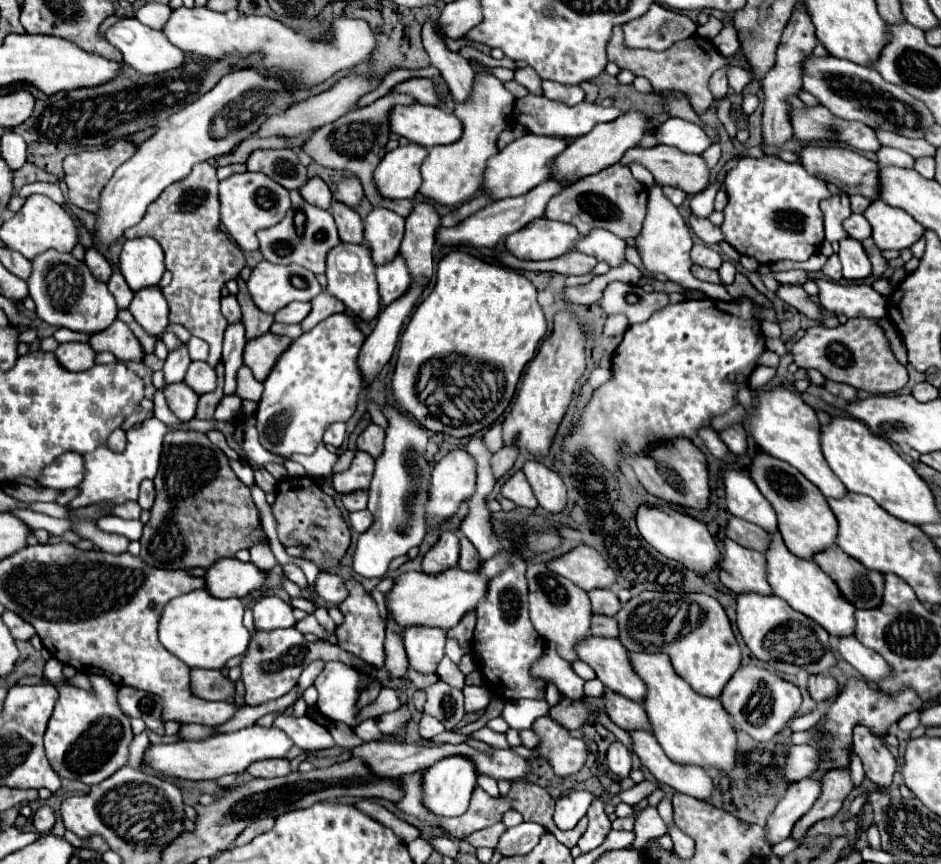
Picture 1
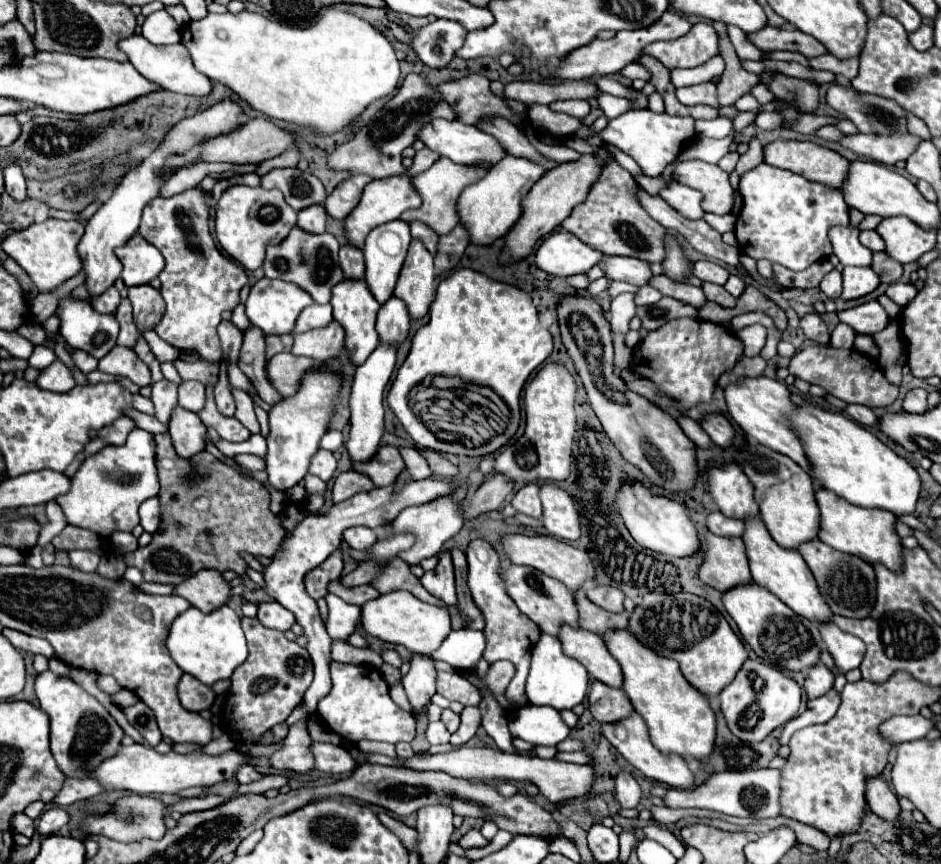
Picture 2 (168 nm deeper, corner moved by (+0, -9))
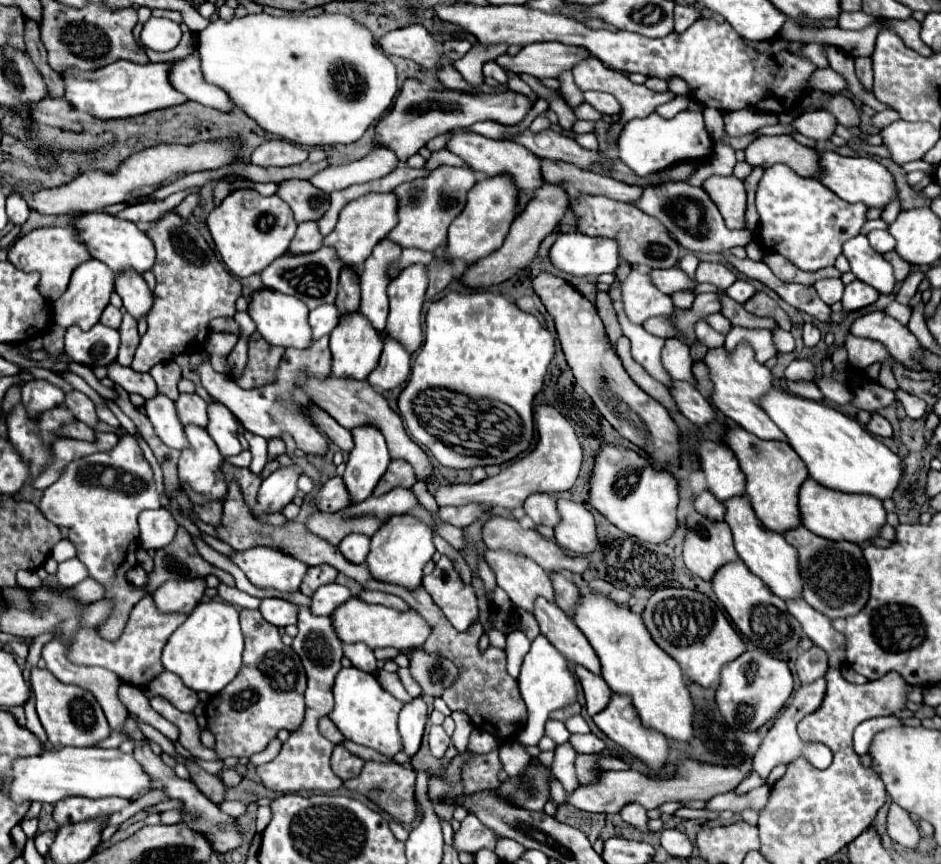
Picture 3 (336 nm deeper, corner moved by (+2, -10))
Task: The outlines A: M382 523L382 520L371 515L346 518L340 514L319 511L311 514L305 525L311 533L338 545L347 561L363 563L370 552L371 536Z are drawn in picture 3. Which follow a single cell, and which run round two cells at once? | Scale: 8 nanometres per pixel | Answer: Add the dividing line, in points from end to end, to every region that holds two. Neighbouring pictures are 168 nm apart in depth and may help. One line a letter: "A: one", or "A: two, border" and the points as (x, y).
A: two, border (370, 537), (365, 533), (351, 532), (338, 545)

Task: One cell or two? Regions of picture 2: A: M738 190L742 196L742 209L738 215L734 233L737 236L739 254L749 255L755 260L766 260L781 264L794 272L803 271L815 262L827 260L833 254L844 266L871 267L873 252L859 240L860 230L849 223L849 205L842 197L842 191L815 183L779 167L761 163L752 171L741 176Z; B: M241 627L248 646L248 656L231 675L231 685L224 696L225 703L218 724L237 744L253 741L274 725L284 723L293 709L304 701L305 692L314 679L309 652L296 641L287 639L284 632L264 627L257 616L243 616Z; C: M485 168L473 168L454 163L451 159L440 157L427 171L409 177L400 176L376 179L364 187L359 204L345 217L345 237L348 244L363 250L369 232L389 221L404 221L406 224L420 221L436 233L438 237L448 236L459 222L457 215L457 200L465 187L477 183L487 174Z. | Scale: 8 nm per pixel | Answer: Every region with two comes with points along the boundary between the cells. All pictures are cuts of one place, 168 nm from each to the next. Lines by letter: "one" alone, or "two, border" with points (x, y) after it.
A: two, border (849, 226), (836, 225), (827, 233), (833, 252)
B: one
C: two, border (411, 177), (410, 183), (421, 203), (416, 208), (405, 210), (400, 218)

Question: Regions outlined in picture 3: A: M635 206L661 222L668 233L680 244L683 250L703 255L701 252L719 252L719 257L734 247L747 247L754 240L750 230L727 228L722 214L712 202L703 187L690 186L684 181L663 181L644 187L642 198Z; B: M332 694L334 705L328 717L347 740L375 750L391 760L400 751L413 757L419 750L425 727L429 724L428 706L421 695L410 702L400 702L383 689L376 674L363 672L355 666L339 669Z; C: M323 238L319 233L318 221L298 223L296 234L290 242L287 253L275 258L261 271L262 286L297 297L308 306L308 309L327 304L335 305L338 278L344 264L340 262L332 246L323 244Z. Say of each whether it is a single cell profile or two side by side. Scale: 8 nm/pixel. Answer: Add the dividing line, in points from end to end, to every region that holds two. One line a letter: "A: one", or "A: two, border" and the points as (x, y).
A: one
B: two, border (404, 703), (397, 715), (397, 727), (402, 739), (402, 750)
C: two, border (324, 245), (307, 253), (287, 253)

